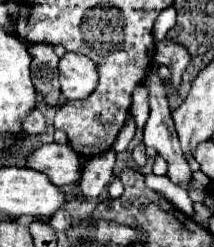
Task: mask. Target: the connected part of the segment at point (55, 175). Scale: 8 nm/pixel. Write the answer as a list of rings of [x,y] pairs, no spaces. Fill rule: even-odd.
[[[43,144],[25,160],[25,166],[37,172],[47,174],[47,178],[55,184],[73,184],[81,178],[79,154],[71,150],[69,144]]]

